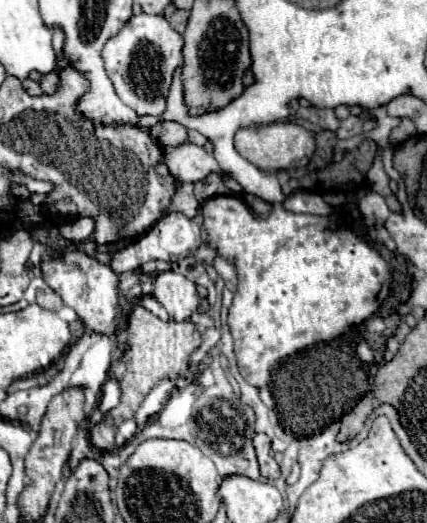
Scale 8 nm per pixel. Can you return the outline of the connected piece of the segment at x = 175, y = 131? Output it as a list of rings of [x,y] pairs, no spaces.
[[[159,121],[155,127],[151,127],[151,137],[165,147],[177,147],[187,143],[187,129],[173,121]]]

